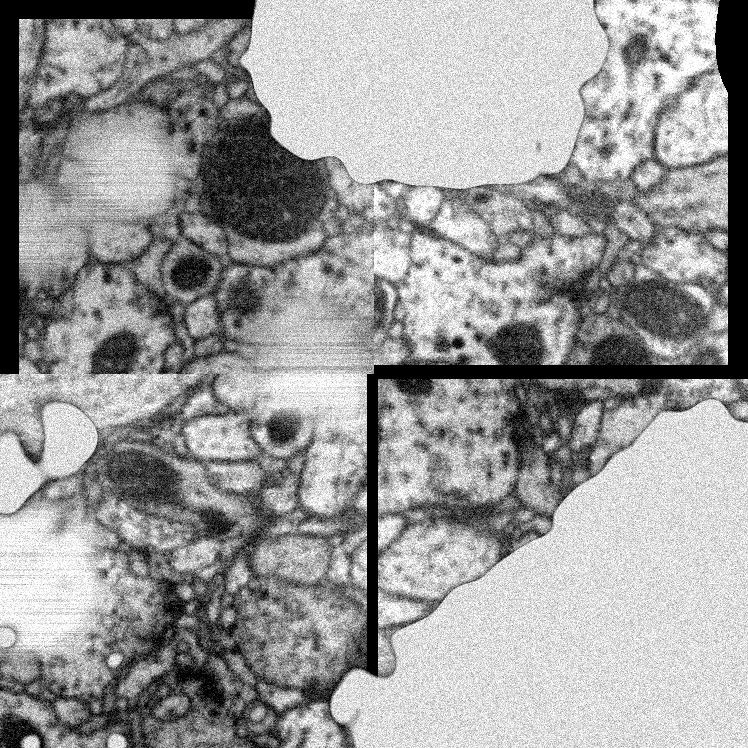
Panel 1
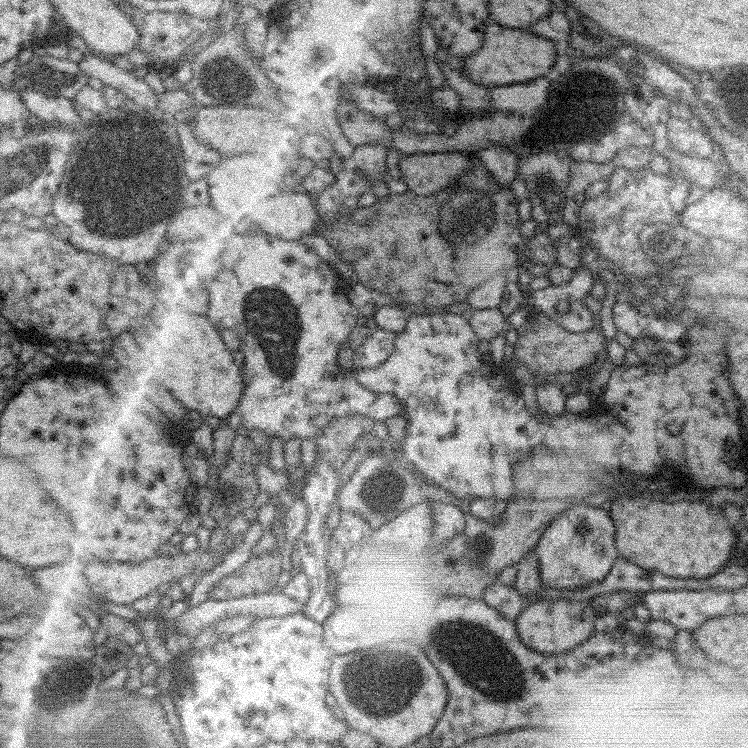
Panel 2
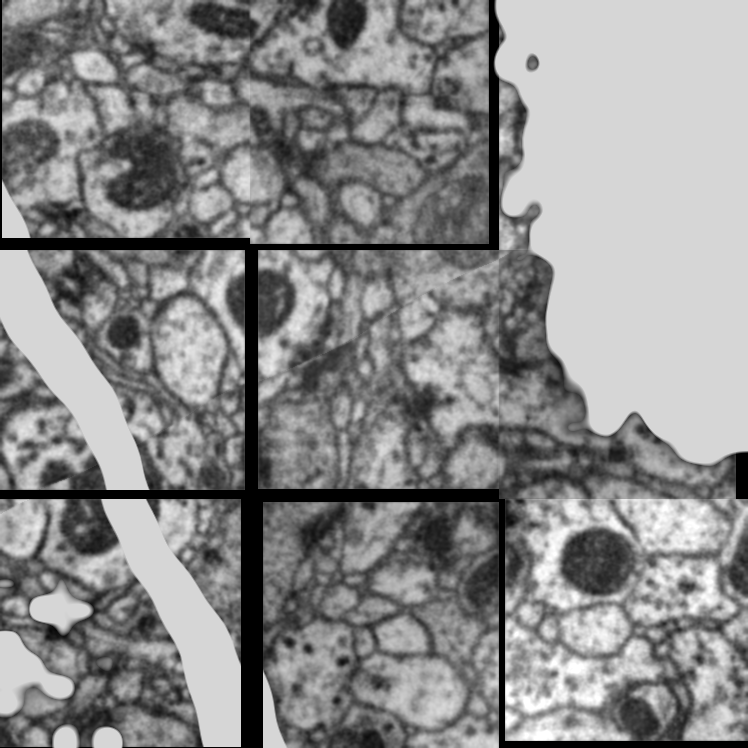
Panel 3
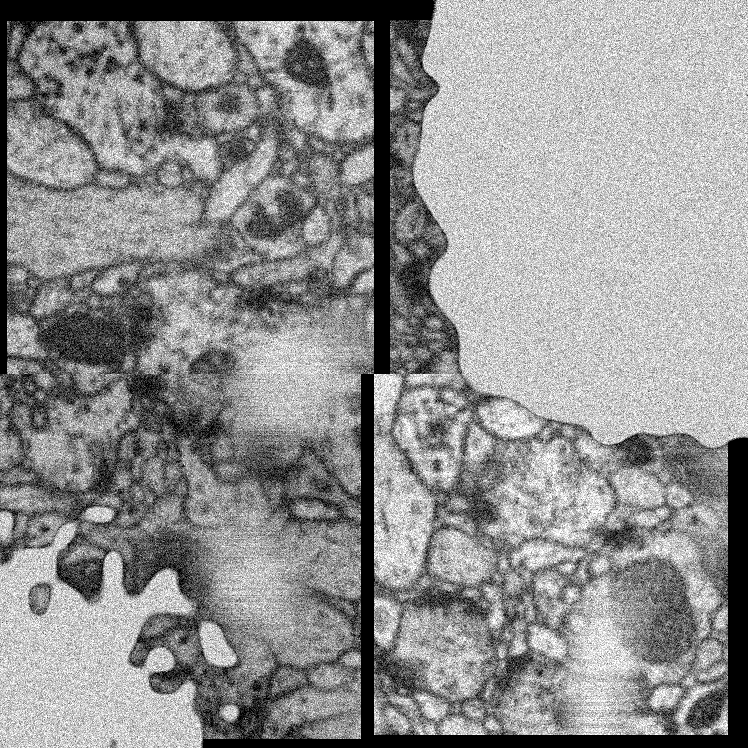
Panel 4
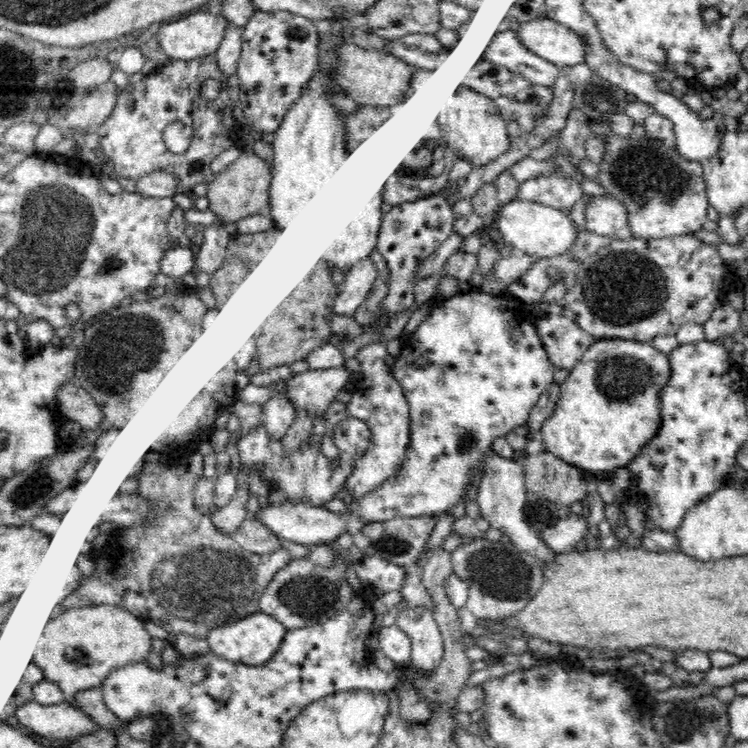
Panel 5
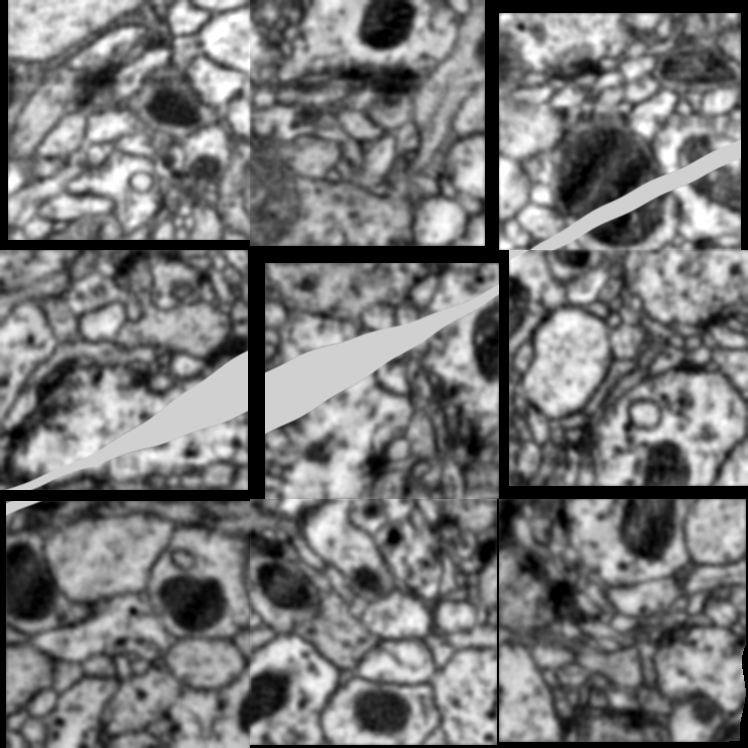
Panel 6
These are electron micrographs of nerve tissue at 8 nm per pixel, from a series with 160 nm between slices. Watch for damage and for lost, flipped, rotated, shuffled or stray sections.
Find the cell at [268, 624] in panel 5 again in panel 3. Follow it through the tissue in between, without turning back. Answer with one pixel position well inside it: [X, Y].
[599, 631]

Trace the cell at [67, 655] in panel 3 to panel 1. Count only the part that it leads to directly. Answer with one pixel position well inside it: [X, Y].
[683, 257]

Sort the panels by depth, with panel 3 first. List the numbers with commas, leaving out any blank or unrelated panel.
3, 6, 2, 1, 4, 5

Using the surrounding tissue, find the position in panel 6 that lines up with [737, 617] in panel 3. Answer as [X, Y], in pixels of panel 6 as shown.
[57, 658]

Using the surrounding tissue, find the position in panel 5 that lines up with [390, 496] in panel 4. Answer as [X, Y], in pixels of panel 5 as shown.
[315, 121]

